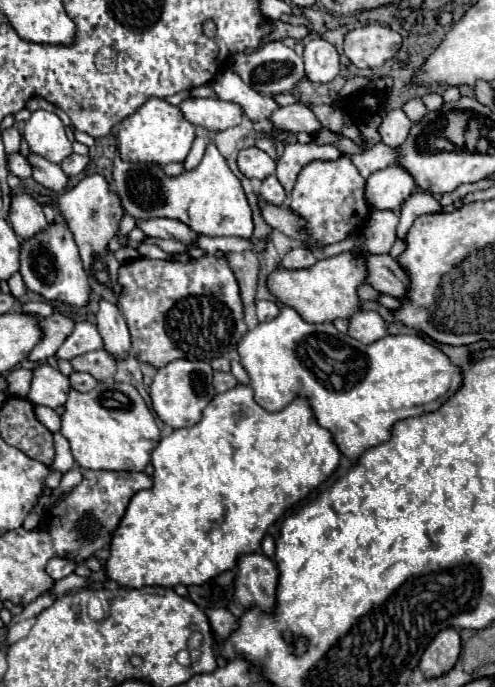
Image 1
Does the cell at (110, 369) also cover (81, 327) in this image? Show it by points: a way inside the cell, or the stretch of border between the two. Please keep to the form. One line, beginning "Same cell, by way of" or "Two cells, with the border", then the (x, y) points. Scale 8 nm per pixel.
Two cells, with the border (70, 361), (76, 356), (103, 348)

